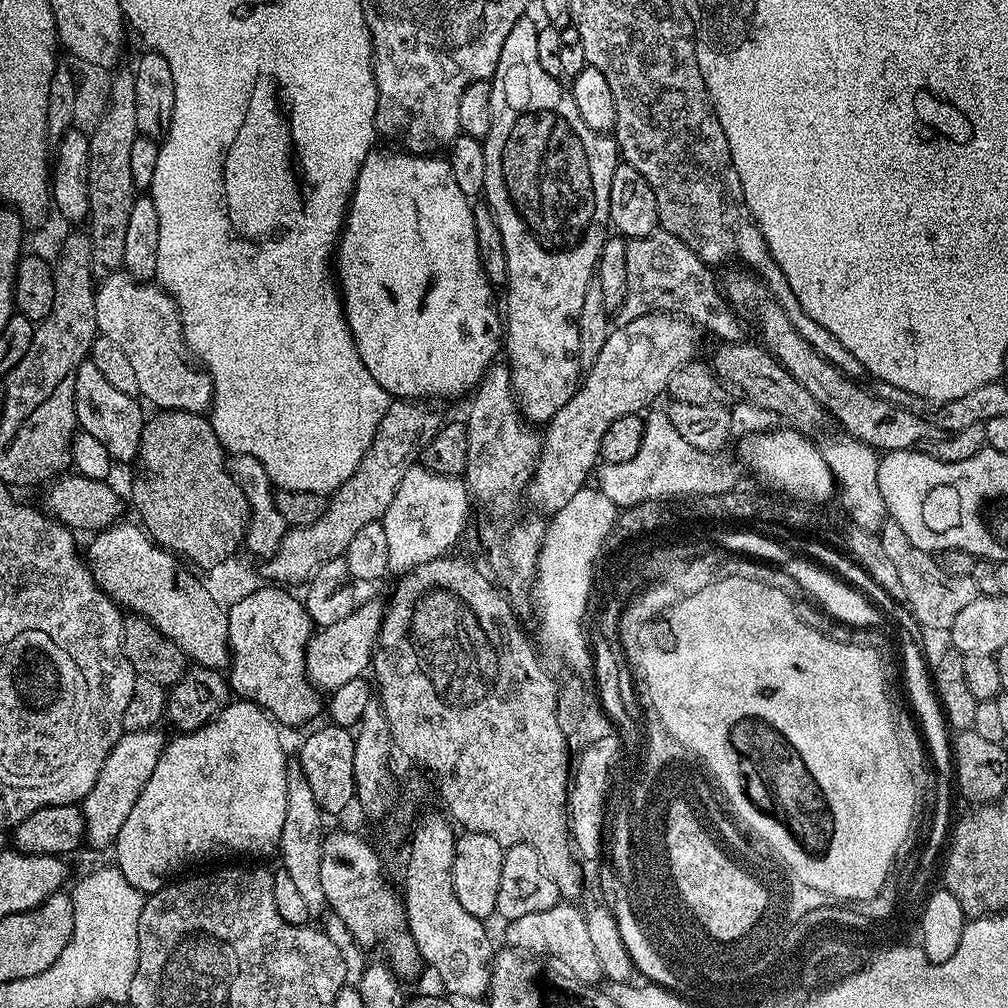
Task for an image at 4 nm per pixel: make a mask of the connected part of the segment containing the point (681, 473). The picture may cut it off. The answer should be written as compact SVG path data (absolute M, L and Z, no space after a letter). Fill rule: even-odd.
M659 408L651 409L645 415L644 436L642 446L638 453L628 462L606 463L602 462L594 472L594 478L597 487L606 494L618 508L627 508L636 506L646 501L656 500L676 500L678 496L693 498L700 495L714 495L731 492L739 485L740 472L742 466L739 461L731 460L725 454L713 454L702 452L696 447L691 446L686 438L683 438L679 431L675 429L674 422L671 422L667 411Z

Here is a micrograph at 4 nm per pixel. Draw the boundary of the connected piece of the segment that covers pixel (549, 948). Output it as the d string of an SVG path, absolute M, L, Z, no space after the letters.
M572 902L555 904L550 910L542 910L542 914L525 914L523 918L507 921L504 932L507 947L519 948L522 952L530 952L537 956L551 958L559 962L581 984L595 985L601 979L600 964L590 942L585 913Z

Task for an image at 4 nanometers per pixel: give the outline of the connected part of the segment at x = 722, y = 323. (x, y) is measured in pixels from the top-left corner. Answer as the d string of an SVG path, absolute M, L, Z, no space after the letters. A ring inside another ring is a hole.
M657 230L637 240L629 239L626 250L626 298L620 311L615 313L615 323L629 324L634 322L634 318L642 318L652 312L668 314L675 310L701 329L709 328L714 335L721 336L721 341L739 341L741 321L730 307L725 293L718 287L717 277L716 280L712 277L712 272L713 269L700 260L690 246L669 232Z

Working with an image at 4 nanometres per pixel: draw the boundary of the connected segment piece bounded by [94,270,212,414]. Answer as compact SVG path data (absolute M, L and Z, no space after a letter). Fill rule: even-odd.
M123 270L111 273L103 277L96 288L94 314L99 335L110 338L110 342L114 342L114 346L119 346L122 354L126 354L138 378L138 393L153 404L153 409L197 414L207 413L211 409L212 379L208 371L190 355L178 306L163 288L152 282L135 280Z

